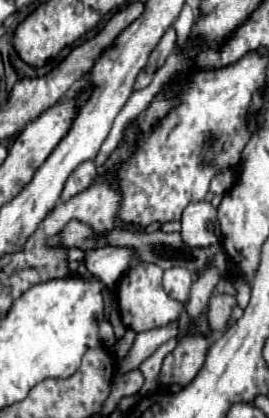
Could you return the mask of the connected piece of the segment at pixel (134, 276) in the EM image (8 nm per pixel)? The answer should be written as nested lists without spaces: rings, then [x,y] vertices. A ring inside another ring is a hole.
[[[140,262],[136,266],[132,266],[122,280],[116,284],[114,288],[114,300],[122,318],[122,324],[126,328],[132,328],[134,332],[144,332],[144,330],[152,330],[158,326],[166,326],[168,322],[176,320],[180,316],[180,312],[184,310],[184,304],[178,300],[172,300],[164,288],[162,288],[162,268],[158,268],[156,264],[146,264]]]

